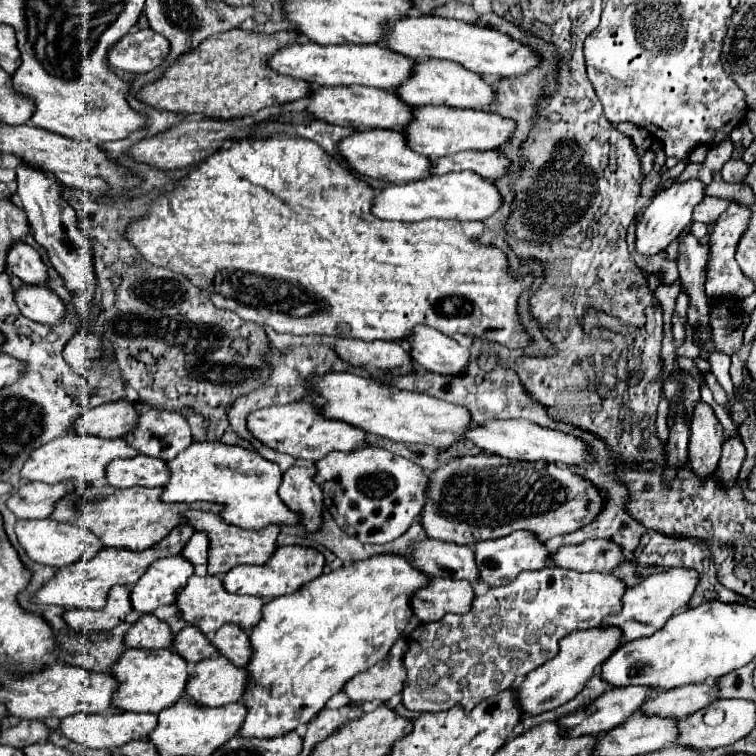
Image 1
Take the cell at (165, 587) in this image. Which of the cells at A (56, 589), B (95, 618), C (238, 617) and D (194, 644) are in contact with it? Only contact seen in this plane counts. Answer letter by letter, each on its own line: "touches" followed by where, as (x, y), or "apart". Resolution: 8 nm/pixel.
A: touches (151, 564)
B: touches (130, 599)
C: touches (183, 588)
D: apart

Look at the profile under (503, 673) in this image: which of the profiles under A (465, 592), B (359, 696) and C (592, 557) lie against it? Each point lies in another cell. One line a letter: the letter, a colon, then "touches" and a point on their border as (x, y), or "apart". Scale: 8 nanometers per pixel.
A: touches (452, 613)
B: touches (404, 666)
C: touches (580, 571)

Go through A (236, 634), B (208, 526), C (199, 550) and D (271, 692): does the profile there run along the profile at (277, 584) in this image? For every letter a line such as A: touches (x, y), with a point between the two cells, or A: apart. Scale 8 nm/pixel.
A: apart
B: touches (251, 563)
C: apart
D: touches (293, 591)

